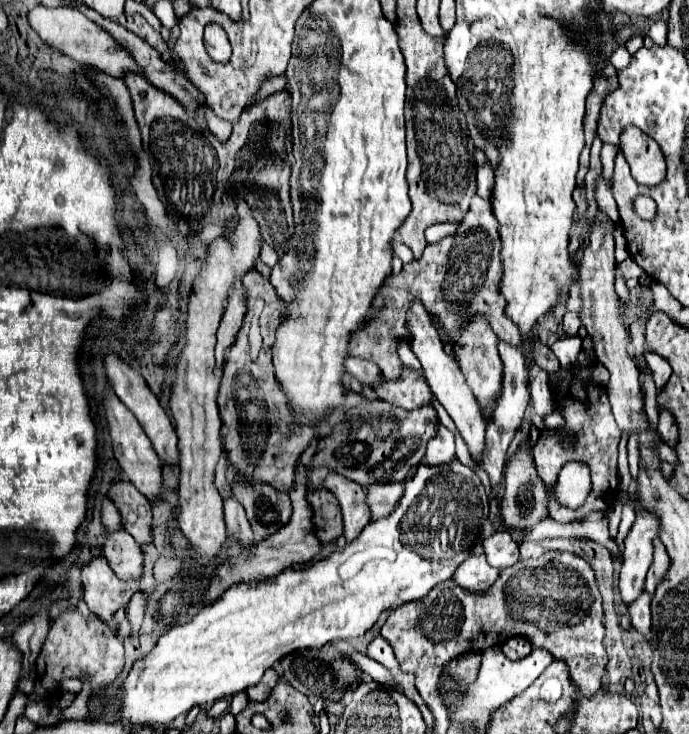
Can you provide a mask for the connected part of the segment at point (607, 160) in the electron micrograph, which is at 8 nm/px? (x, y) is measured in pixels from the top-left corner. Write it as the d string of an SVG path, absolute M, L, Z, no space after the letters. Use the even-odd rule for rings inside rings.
M604 144L602 146L602 168L604 168L604 176L606 176L606 182L610 184L610 176L612 176L612 168L614 168L614 146L608 146Z

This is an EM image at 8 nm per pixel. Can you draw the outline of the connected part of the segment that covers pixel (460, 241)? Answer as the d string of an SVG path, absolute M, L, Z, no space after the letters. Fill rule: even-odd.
M474 196L468 214L452 236L436 244L428 244L422 258L404 264L400 274L386 280L386 284L382 286L382 296L374 300L374 320L370 320L366 328L360 328L358 332L354 332L354 336L350 336L348 354L378 364L390 380L398 378L402 362L396 354L396 342L400 338L410 340L410 332L406 330L406 310L412 296L420 298L426 310L440 320L440 326L444 328L440 336L444 342L454 342L458 338L458 328L468 320L468 316L486 314L500 340L520 344L518 328L504 316L506 300L498 294L500 276L502 262L498 222L494 220L494 214L490 214L490 202Z

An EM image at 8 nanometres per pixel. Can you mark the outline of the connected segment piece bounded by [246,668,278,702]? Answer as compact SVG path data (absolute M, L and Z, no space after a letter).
M268 668L266 672L264 672L264 676L262 676L262 680L256 684L256 686L252 686L252 688L248 688L246 690L246 694L248 694L248 698L250 700L266 700L268 698L268 694L270 694L270 690L274 688L274 684L276 684L276 670L274 668Z

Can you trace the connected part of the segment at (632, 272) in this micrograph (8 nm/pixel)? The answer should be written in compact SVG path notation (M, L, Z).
M626 258L624 262L620 262L618 268L620 268L624 280L628 280L628 278L638 278L638 276L642 274L642 268L638 268L638 264L634 264L634 260L630 260L630 258Z

